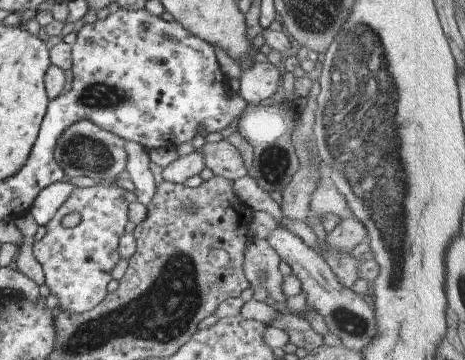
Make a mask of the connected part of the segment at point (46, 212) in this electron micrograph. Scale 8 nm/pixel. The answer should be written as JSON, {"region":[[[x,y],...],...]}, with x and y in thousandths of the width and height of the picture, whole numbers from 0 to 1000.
{"region":[[[118,503],[82,531],[80,547],[71,553],[60,581],[71,614],[80,625],[97,625],[114,603],[125,575],[153,542],[153,525],[159,525],[153,508]]]}

